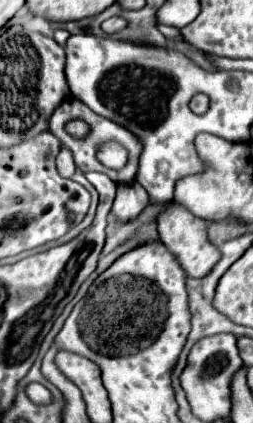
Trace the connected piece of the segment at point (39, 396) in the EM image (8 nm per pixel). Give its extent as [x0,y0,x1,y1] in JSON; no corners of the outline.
[26,383,50,405]

